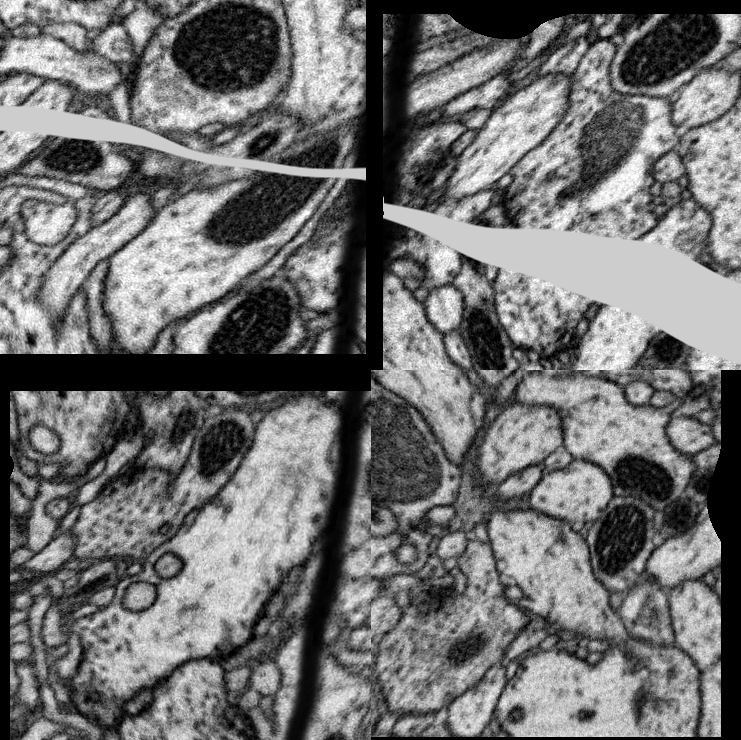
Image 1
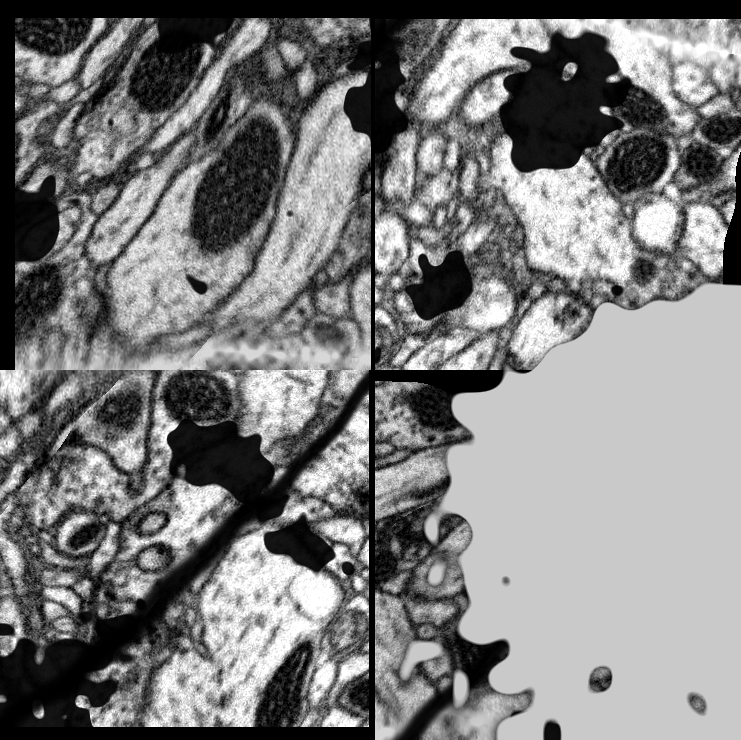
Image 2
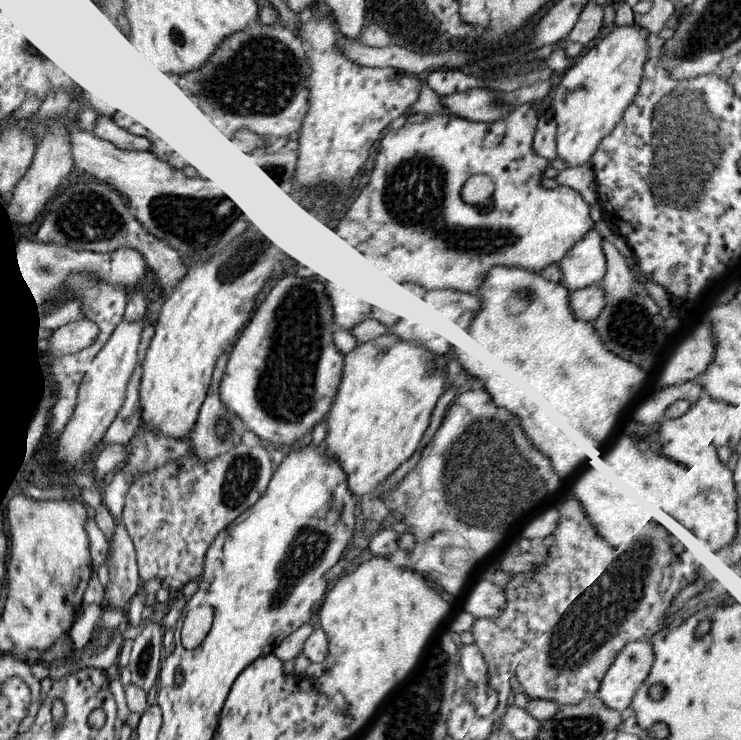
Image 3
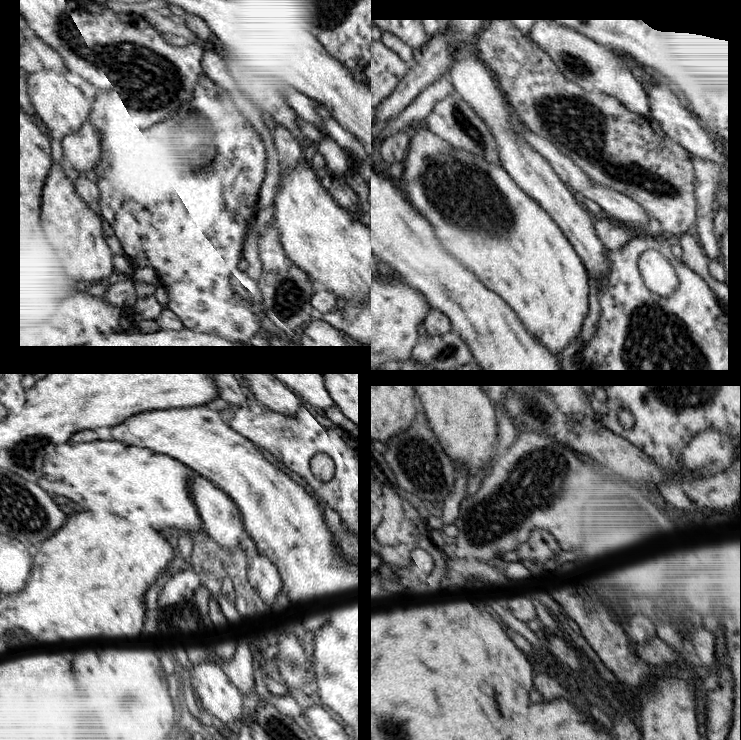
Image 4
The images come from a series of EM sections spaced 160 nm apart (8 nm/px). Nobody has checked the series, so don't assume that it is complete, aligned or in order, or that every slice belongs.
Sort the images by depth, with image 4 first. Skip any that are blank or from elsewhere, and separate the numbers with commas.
4, 2, 1, 3

